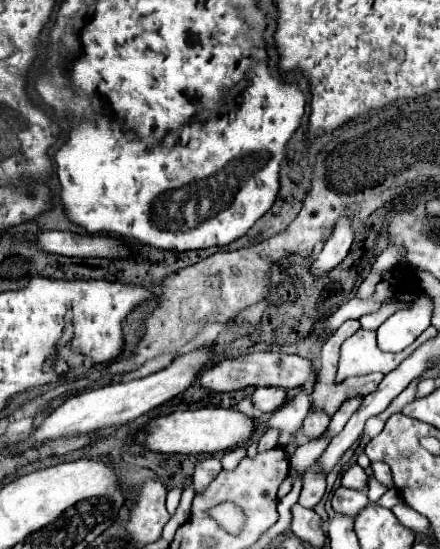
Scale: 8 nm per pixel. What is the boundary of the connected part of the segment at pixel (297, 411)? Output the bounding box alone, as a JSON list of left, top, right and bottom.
[266,385,312,447]

